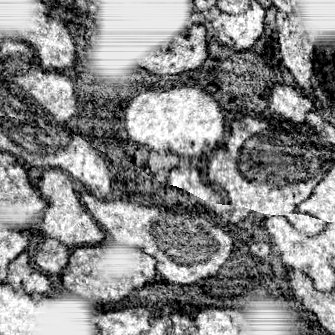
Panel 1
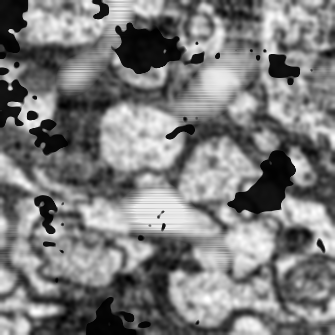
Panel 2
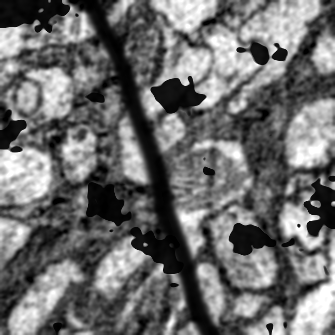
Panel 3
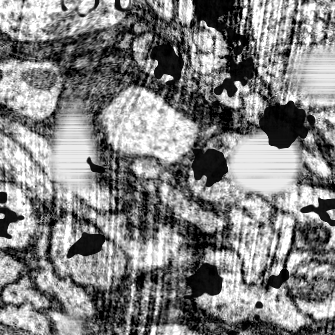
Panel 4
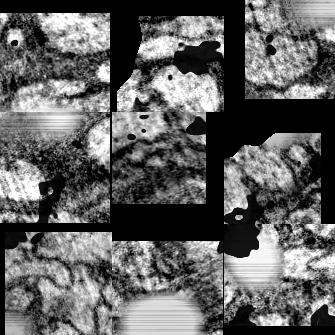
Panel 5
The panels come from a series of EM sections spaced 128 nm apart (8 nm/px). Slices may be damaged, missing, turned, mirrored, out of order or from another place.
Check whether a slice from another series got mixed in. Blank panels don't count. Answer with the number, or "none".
none

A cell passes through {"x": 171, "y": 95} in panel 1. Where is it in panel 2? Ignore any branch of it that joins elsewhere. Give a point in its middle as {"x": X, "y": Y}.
{"x": 133, "y": 136}

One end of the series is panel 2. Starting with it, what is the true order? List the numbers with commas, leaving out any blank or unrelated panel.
2, 4, 5, 3, 1

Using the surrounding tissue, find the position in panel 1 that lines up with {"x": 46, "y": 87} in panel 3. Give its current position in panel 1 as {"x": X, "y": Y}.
{"x": 233, "y": 23}

